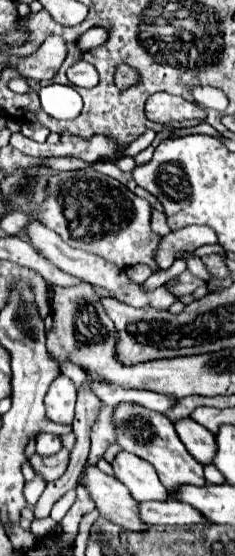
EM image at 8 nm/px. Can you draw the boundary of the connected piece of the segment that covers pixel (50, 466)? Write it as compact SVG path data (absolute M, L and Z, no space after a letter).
M63 448L58 453L54 454L54 456L49 457L42 458L35 453L29 461L38 474L42 474L48 482L52 482L52 480L58 480L58 478L66 472L69 457L70 452Z

